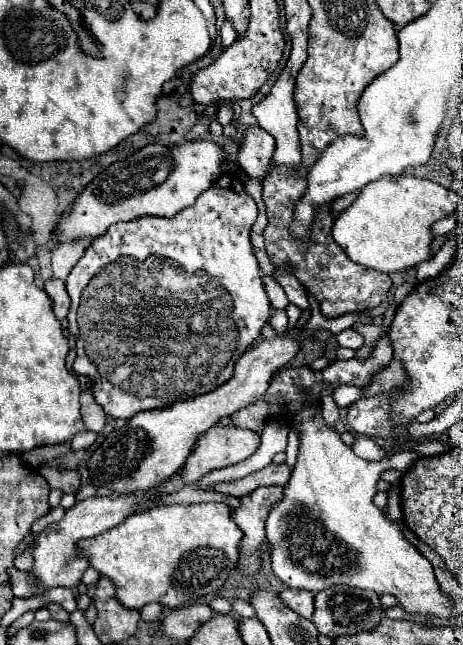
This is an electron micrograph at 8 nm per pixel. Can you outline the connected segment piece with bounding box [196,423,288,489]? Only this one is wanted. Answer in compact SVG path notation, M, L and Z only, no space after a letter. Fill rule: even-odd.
M268 423L266 429L262 431L262 441L260 441L260 447L256 449L256 453L238 463L238 465L232 465L232 467L226 467L226 469L216 469L216 471L210 471L208 475L202 477L200 483L196 483L198 489L208 489L208 487L214 487L216 483L222 483L222 481L234 481L234 479L242 479L266 465L272 463L272 457L280 451L286 449L286 435L288 435L288 427L282 425L282 423Z

